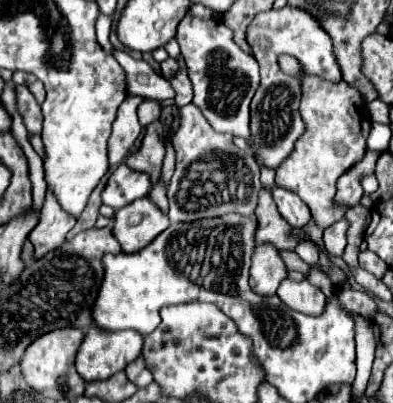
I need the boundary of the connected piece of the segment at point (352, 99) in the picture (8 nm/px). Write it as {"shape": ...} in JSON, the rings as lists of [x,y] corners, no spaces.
{"shape":[[[280,55],[278,65],[286,75],[300,75],[302,99],[300,115],[306,125],[304,135],[296,141],[294,151],[276,167],[276,185],[294,191],[312,211],[312,217],[320,229],[330,227],[344,217],[346,207],[334,203],[336,181],[366,153],[366,137],[370,131],[370,115],[366,111],[364,97],[344,81],[330,83],[316,75],[304,75],[298,59],[292,55]]]}

